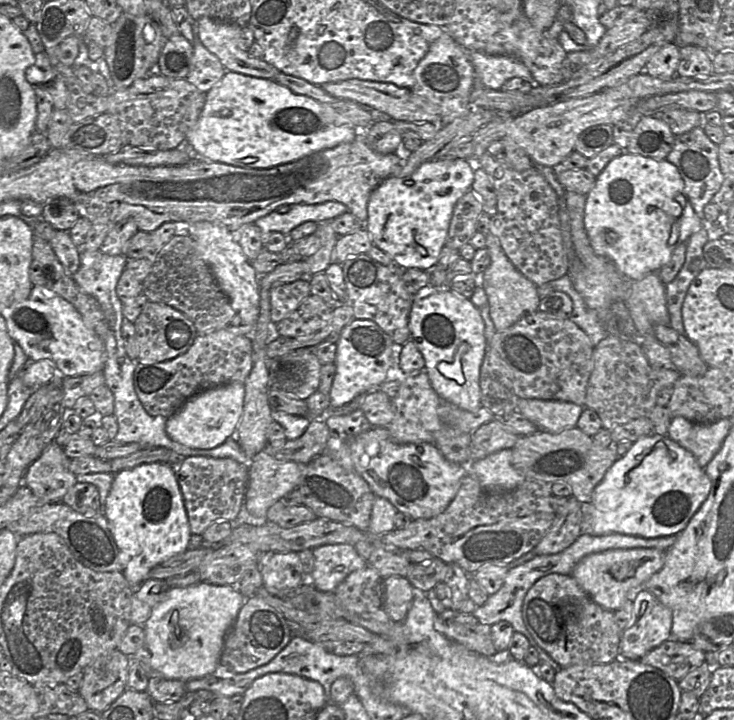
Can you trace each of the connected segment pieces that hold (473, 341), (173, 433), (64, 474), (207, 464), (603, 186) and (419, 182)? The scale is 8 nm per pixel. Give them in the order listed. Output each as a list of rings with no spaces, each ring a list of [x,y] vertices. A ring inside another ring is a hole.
[[[450,289],[424,292],[416,297],[409,314],[410,339],[425,361],[424,371],[434,391],[459,408],[476,412],[481,407],[480,370],[487,351],[485,323],[470,299]]]
[[[241,382],[199,391],[167,418],[165,431],[171,440],[184,446],[197,449],[215,448],[235,433],[243,412],[244,397],[245,385]]]
[[[54,440],[44,449],[40,457],[27,468],[23,484],[46,503],[62,502],[62,499],[77,483],[77,477],[69,469],[70,458],[65,454],[63,447]]]
[[[201,455],[184,459],[176,473],[190,531],[201,535],[217,520],[234,521],[239,514],[249,481],[249,468],[232,458],[212,458]]]
[[[626,151],[608,163],[587,194],[584,223],[594,253],[610,259],[620,273],[632,281],[658,272],[680,244],[703,228],[703,220],[695,213],[676,166],[666,159],[657,160]]]
[[[464,159],[431,161],[422,164],[408,177],[388,177],[372,191],[368,200],[368,216],[364,228],[370,234],[373,245],[385,252],[402,269],[432,270],[445,246],[454,206],[471,190],[473,181],[474,172],[470,163]]]

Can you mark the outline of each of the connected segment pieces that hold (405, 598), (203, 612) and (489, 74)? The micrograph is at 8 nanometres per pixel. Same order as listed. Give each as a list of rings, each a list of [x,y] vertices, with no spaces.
[[[407,577],[383,578],[382,609],[393,621],[402,621],[406,617],[414,596],[414,586]]]
[[[201,581],[185,588],[170,587],[165,599],[153,609],[144,625],[141,625],[145,632],[145,647],[151,653],[152,668],[159,675],[184,682],[212,674],[220,664],[225,638],[245,601],[237,586],[219,586]]]
[[[469,51],[468,58],[486,88],[499,91],[503,84],[512,78],[534,82],[529,69],[516,57]]]

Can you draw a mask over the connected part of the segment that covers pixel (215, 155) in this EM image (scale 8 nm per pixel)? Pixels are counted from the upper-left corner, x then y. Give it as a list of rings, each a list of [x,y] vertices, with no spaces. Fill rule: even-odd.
[[[226,71],[223,78],[206,93],[203,110],[186,136],[187,143],[199,156],[213,162],[242,168],[272,168],[299,160],[309,154],[352,142],[358,131],[331,107],[310,97],[293,93],[273,79],[255,78]]]

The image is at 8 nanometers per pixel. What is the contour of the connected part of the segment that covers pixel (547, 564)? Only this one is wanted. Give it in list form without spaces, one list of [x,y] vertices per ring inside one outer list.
[[[618,533],[605,535],[581,534],[568,548],[552,555],[536,555],[529,561],[516,567],[510,568],[502,587],[494,594],[489,595],[487,601],[478,606],[473,616],[484,623],[492,626],[500,621],[509,622],[516,632],[523,634],[529,641],[531,647],[538,651],[540,661],[546,662],[557,672],[562,667],[535,641],[527,630],[522,618],[522,605],[528,590],[540,578],[549,574],[571,574],[578,562],[587,555],[615,549],[636,549],[636,548],[655,548],[666,551],[677,540],[678,535],[671,535],[657,538],[643,538]]]

